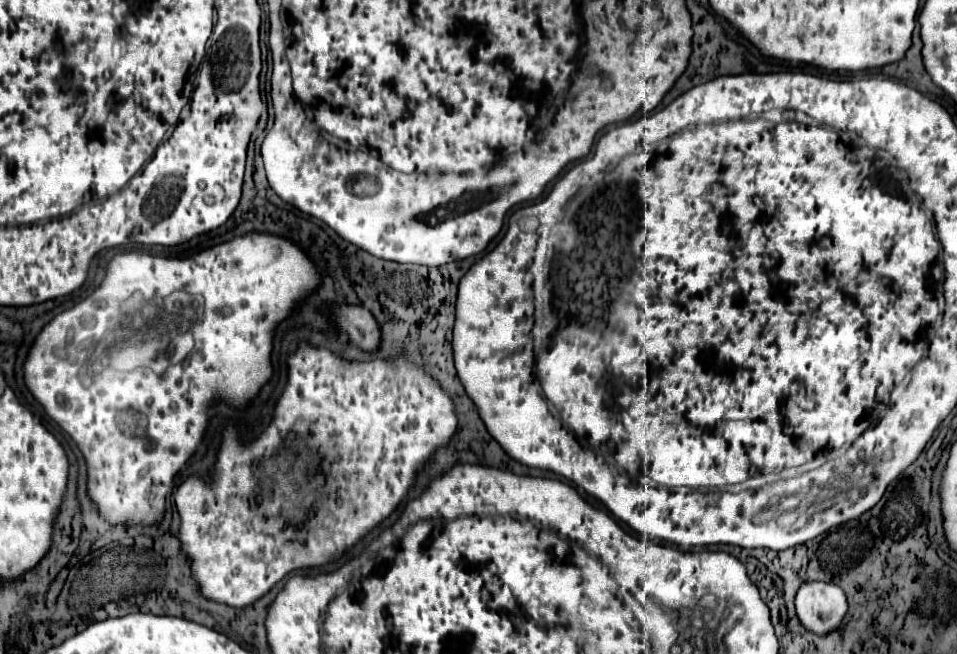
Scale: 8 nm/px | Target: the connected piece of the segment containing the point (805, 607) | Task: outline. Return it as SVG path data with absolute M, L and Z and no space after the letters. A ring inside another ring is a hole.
M817 580L805 582L797 590L795 610L807 630L827 634L839 628L843 616L847 614L847 598L837 584Z

